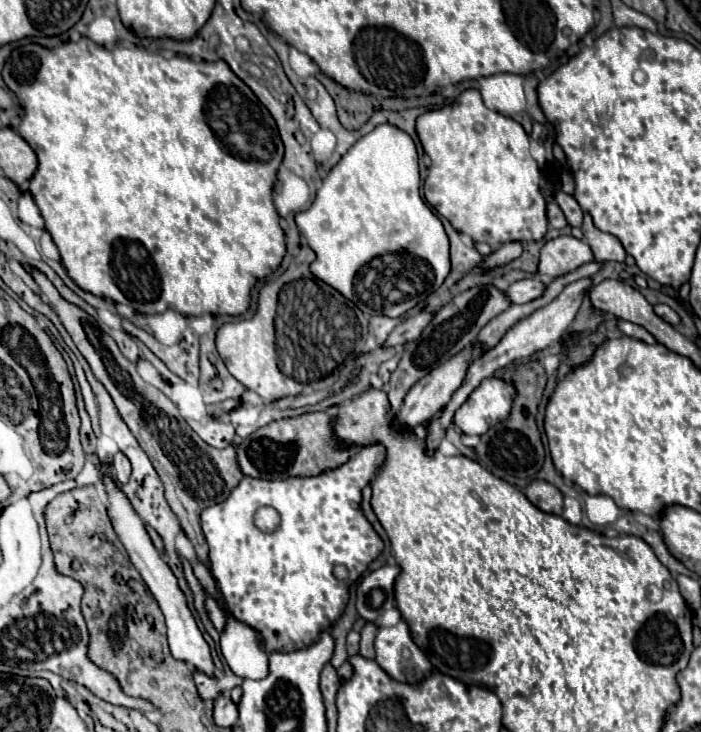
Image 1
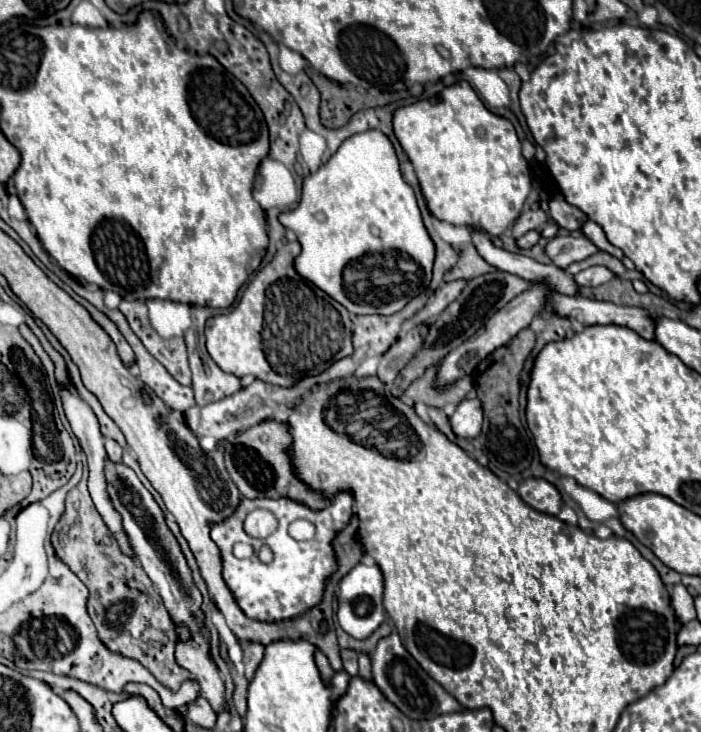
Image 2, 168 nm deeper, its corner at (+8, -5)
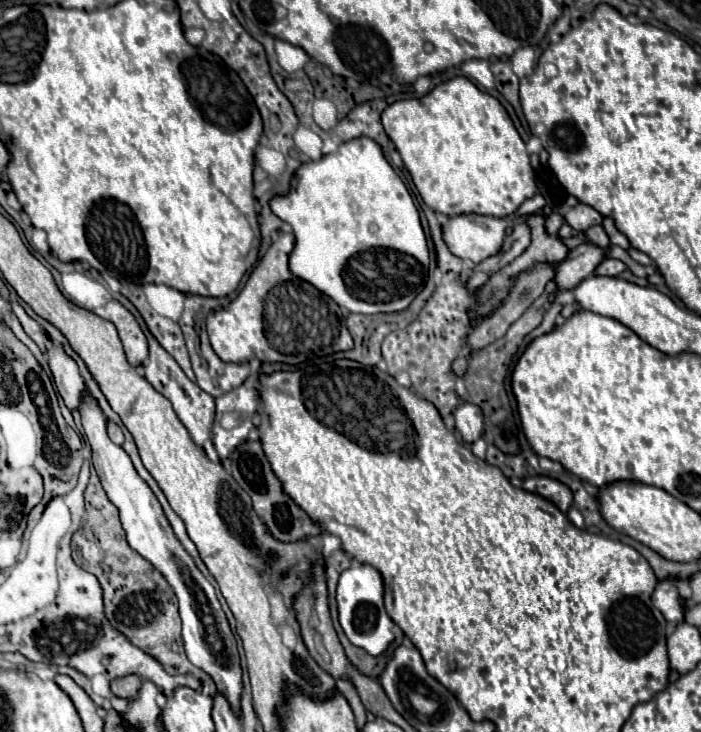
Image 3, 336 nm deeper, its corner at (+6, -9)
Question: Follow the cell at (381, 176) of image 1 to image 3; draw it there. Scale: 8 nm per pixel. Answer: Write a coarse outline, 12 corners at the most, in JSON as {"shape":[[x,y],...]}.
{"shape":[[371,138],[303,162],[269,206],[289,270],[349,312],[399,312],[429,250]]}

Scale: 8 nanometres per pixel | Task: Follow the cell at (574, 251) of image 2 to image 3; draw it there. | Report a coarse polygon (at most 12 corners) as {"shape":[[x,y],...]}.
{"shape":[[601,224],[587,230],[589,242],[603,248],[609,246],[609,236]]}

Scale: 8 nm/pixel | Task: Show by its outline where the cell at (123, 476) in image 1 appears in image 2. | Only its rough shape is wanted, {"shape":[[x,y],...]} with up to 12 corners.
{"shape":[[105,440],[107,458],[121,462],[123,450],[115,440]]}

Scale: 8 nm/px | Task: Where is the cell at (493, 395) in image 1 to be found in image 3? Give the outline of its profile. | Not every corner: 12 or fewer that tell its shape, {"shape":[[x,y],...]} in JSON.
{"shape":[[477,404],[455,408],[455,428],[465,442],[483,434],[483,416]]}

